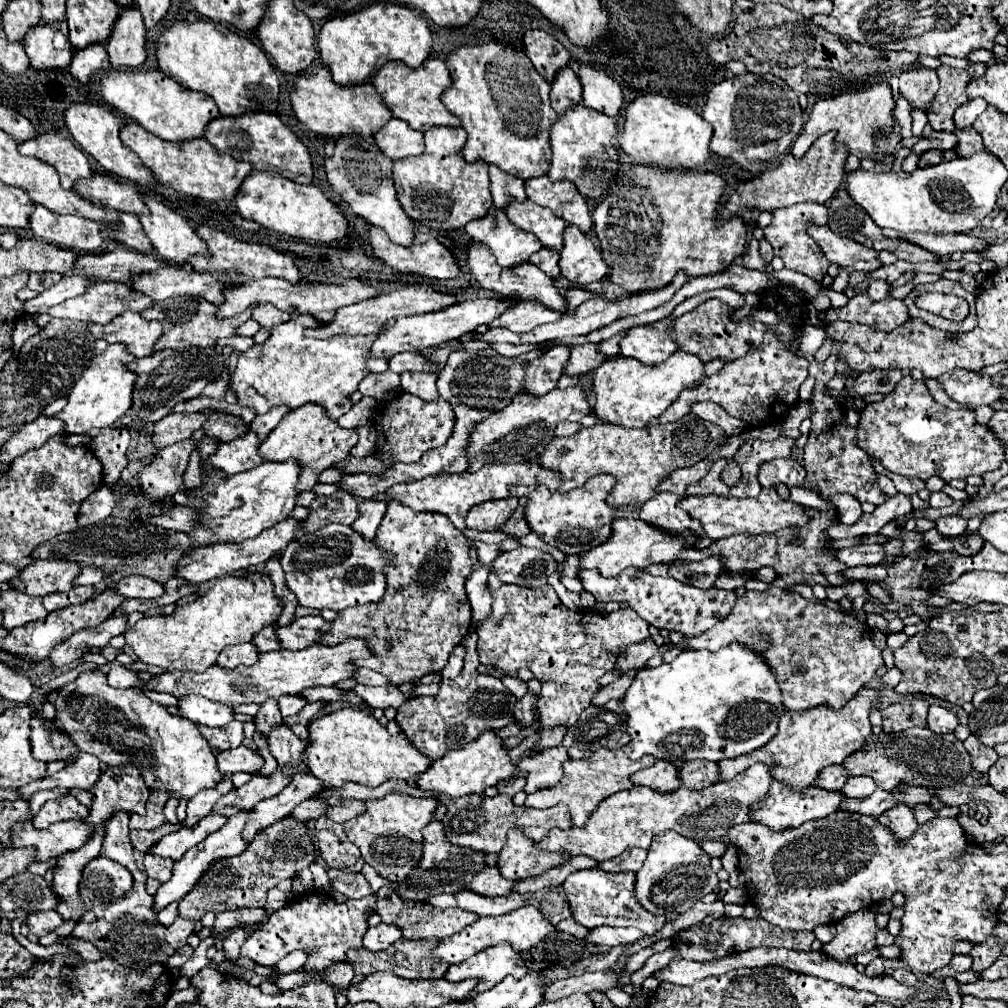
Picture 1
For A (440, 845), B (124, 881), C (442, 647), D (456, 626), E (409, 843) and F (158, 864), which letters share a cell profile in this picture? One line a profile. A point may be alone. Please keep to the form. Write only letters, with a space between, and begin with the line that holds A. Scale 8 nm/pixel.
A
B
C D
E
F

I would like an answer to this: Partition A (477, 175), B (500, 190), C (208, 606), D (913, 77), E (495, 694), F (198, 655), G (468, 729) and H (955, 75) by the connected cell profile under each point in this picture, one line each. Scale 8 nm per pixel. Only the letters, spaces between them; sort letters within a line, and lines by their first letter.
A
B
C F
D
E G
H

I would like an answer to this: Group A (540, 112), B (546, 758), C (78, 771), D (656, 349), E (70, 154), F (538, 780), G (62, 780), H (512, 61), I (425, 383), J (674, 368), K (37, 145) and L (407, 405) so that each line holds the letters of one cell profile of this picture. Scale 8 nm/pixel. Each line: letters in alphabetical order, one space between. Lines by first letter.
A H
B F
C G
D
E K
I
J
L

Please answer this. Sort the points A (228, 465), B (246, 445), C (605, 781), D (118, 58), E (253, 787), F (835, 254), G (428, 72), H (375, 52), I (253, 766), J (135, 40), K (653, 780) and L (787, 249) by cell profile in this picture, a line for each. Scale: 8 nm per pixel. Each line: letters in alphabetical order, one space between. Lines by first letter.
A B
C
D J
E
F
G
H
I
K
L

